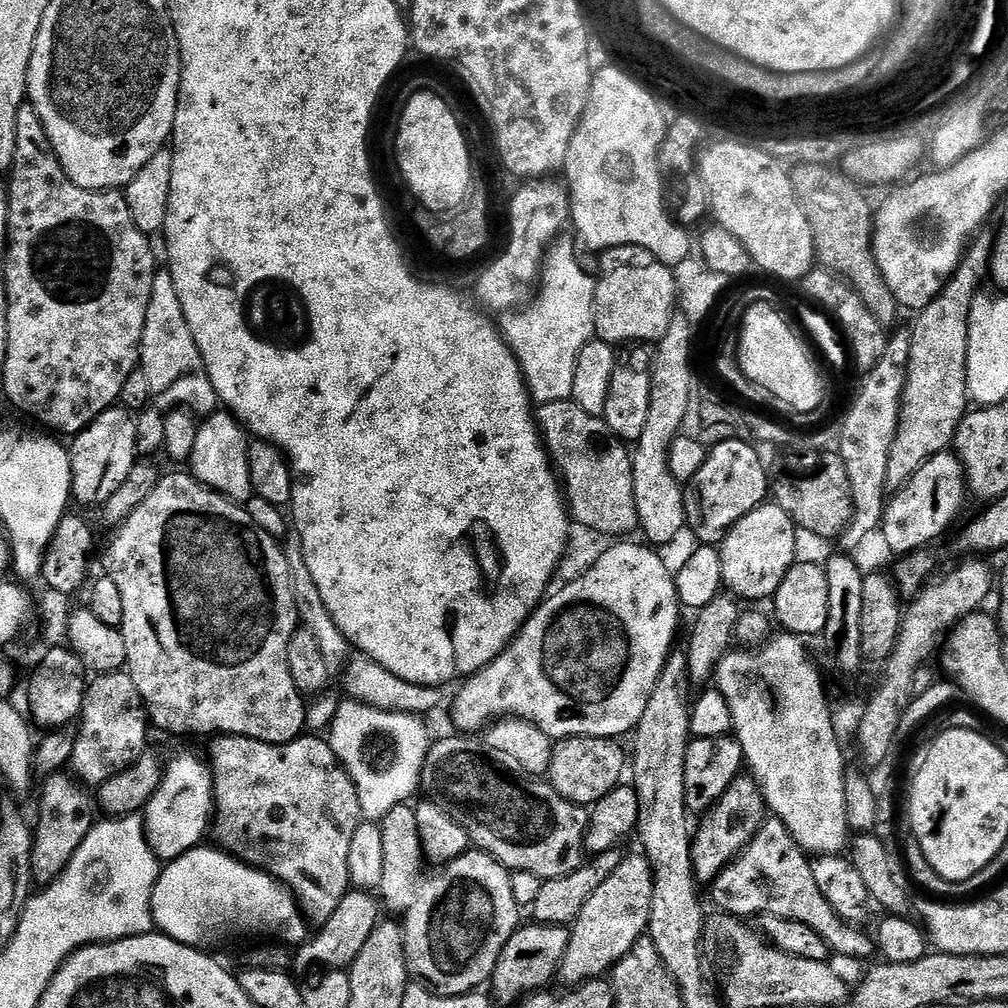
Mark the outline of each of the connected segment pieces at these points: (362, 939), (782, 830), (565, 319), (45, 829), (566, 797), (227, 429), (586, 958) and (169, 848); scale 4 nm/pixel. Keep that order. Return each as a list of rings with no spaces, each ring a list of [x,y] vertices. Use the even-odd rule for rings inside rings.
[[[350,890],[338,902],[334,914],[325,924],[319,925],[316,937],[305,939],[294,952],[294,968],[303,974],[312,974],[317,970],[348,970],[351,969],[354,958],[362,954],[362,946],[366,946],[366,941],[370,934],[378,927],[378,906],[379,901],[373,893],[363,890]]]
[[[765,819],[757,834],[731,863],[727,864],[710,884],[712,900],[721,913],[741,918],[777,916],[790,918],[810,926],[824,939],[835,955],[848,955],[860,961],[867,961],[878,945],[855,924],[848,924],[838,916],[834,906],[822,898],[818,882],[811,872],[811,863],[803,848],[796,843],[790,830],[780,820]]]
[[[568,234],[557,237],[548,249],[541,273],[540,285],[534,302],[528,309],[501,313],[498,327],[508,348],[515,354],[528,384],[529,395],[535,403],[548,403],[571,399],[574,386],[574,370],[578,354],[596,333],[596,281],[580,264],[575,239]]]
[[[63,771],[56,772],[45,777],[41,783],[38,824],[34,826],[31,854],[32,876],[37,881],[50,882],[56,879],[96,822],[93,795],[75,777],[65,774]]]
[[[570,736],[567,740],[556,740],[552,749],[547,783],[552,783],[561,801],[577,806],[591,806],[598,803],[610,790],[621,787],[626,776],[626,756],[615,739]]]
[[[227,410],[219,411],[199,425],[190,459],[190,472],[207,488],[212,488],[220,495],[227,496],[229,500],[235,500],[237,504],[244,506],[254,496],[249,456],[250,436],[233,413]]]
[[[628,856],[620,865],[617,863],[610,878],[594,890],[590,902],[582,906],[578,918],[570,926],[570,942],[560,963],[559,983],[575,986],[611,973],[617,962],[647,933],[653,894],[652,867],[647,856]]]
[[[176,756],[172,761],[167,761],[164,776],[160,779],[158,790],[144,807],[142,819],[144,822],[144,837],[148,845],[161,861],[177,860],[182,854],[197,847],[200,840],[210,832],[210,825],[214,819],[214,797],[212,794],[212,769],[203,759],[196,756]]]

